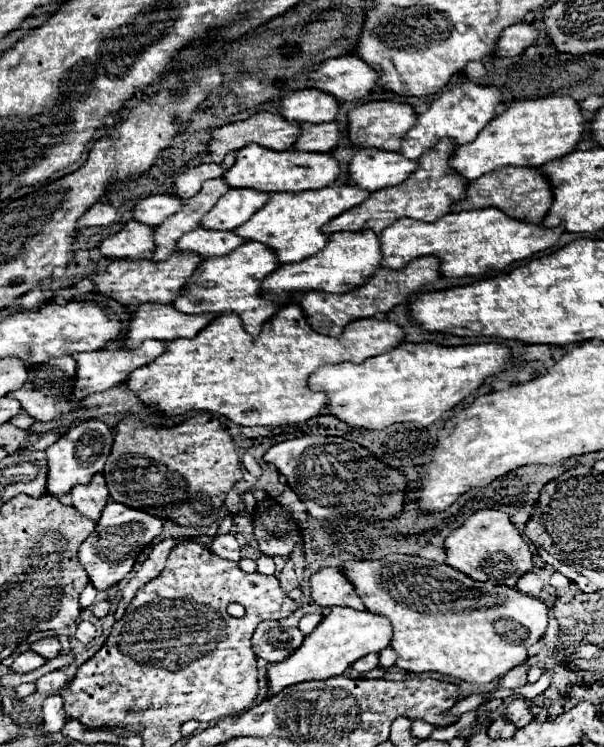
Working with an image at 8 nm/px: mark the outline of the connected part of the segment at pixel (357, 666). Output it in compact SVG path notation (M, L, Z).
M369 653L365 657L361 657L359 661L353 663L353 673L367 673L371 669L375 669L379 665L379 653Z

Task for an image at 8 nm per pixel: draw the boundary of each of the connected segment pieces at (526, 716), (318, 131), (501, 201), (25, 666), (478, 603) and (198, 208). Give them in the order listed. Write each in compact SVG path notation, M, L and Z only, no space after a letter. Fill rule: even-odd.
M513 697L507 707L505 707L505 715L503 715L507 721L511 721L517 729L529 725L535 717L531 713L531 701L527 699L519 699L519 697Z
M337 121L329 123L301 123L301 135L295 143L297 151L331 151L341 139Z
M503 167L493 173L485 173L479 179L467 183L467 193L461 205L453 205L451 211L463 209L483 209L497 207L511 215L513 219L525 219L531 223L541 223L553 203L553 187L549 179L537 167Z
M25 651L25 653L21 653L21 655L13 661L11 671L15 671L15 673L29 673L29 671L39 669L43 663L45 663L45 659L43 659L41 655L37 655L37 653L33 653L33 651Z
M387 555L377 561L349 561L341 567L349 575L351 583L357 587L367 611L385 615L393 625L391 647L397 651L397 667L405 671L437 671L449 677L457 677L467 683L491 683L493 679L505 675L509 669L527 659L527 649L539 641L547 629L549 607L531 595L523 595L515 587L503 583L483 583L455 571L447 563L427 561L413 555ZM427 591L447 591L439 599L437 609L431 607L427 615Z
M223 177L217 179L209 179L201 191L187 199L183 209L177 211L175 215L171 215L165 223L161 223L155 229L155 261L165 261L171 253L175 253L177 249L177 239L187 233L193 231L201 225L201 219L207 211L211 211L211 207L219 201L219 197L223 197L231 187L225 183Z

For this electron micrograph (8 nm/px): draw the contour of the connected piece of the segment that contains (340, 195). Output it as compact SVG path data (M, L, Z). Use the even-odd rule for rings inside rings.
M329 185L321 191L299 193L273 193L269 203L261 207L247 223L237 227L237 235L249 241L261 241L277 251L281 263L295 263L307 259L327 245L329 235L321 231L333 217L363 203L371 193L357 185Z

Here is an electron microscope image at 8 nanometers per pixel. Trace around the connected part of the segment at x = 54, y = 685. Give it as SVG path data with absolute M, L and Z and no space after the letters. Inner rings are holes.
M51 671L51 673L47 673L35 681L37 693L43 693L43 695L59 691L65 683L67 683L67 675L63 671Z

